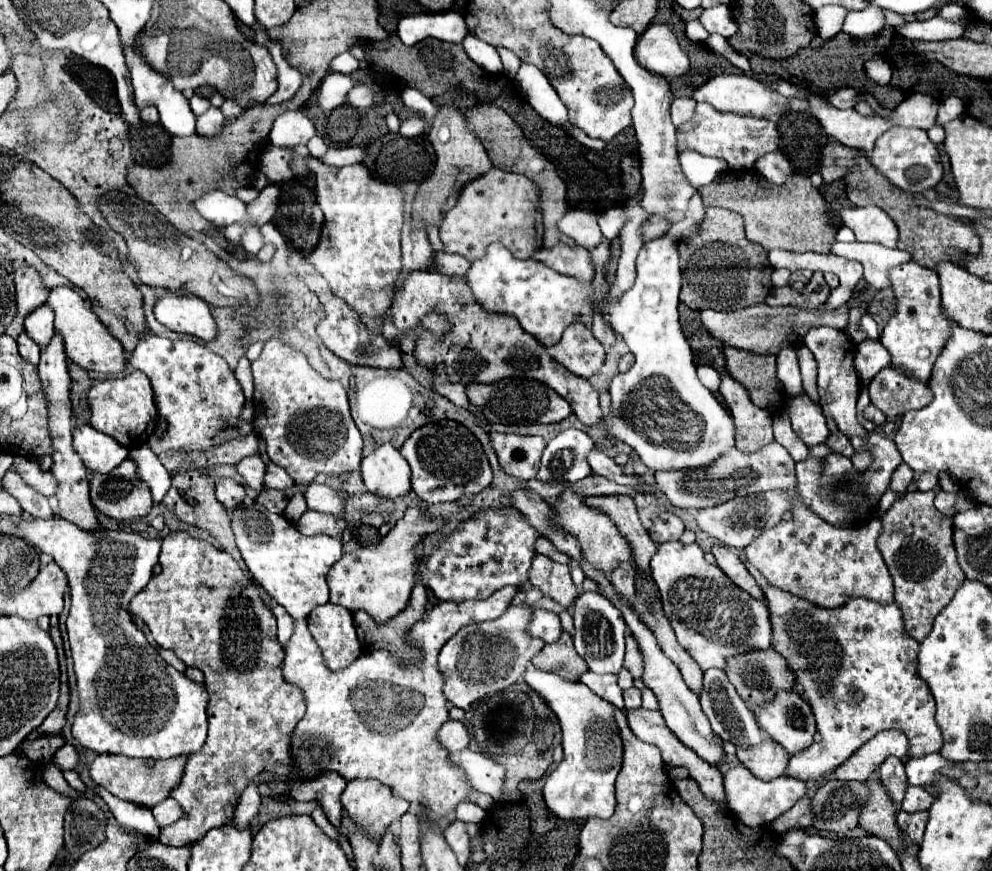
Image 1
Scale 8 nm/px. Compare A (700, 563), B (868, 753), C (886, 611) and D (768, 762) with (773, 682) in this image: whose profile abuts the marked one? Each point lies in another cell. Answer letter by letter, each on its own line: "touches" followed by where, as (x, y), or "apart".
A: touches (744, 651)
B: apart
C: touches (787, 666)
D: apart

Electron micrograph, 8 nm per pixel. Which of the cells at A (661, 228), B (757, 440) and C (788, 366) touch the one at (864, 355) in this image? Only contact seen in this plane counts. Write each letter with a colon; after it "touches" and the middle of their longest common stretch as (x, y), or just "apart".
A: apart
B: apart
C: apart

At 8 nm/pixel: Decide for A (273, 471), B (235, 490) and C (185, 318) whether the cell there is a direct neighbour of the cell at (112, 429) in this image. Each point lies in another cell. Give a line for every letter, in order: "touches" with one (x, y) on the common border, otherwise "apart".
A: apart
B: apart
C: apart

